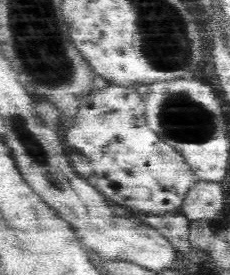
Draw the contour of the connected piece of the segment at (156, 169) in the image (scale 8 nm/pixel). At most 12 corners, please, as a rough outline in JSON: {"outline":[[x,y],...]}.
{"outline":[[111,85],[61,141],[131,213],[177,215],[201,179]]}

